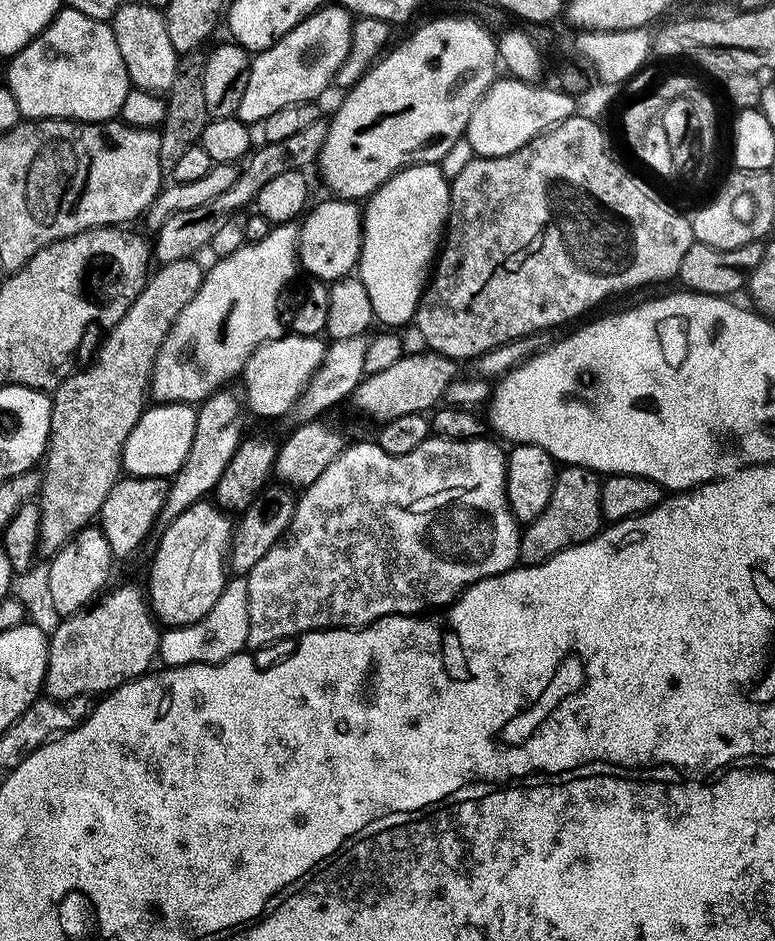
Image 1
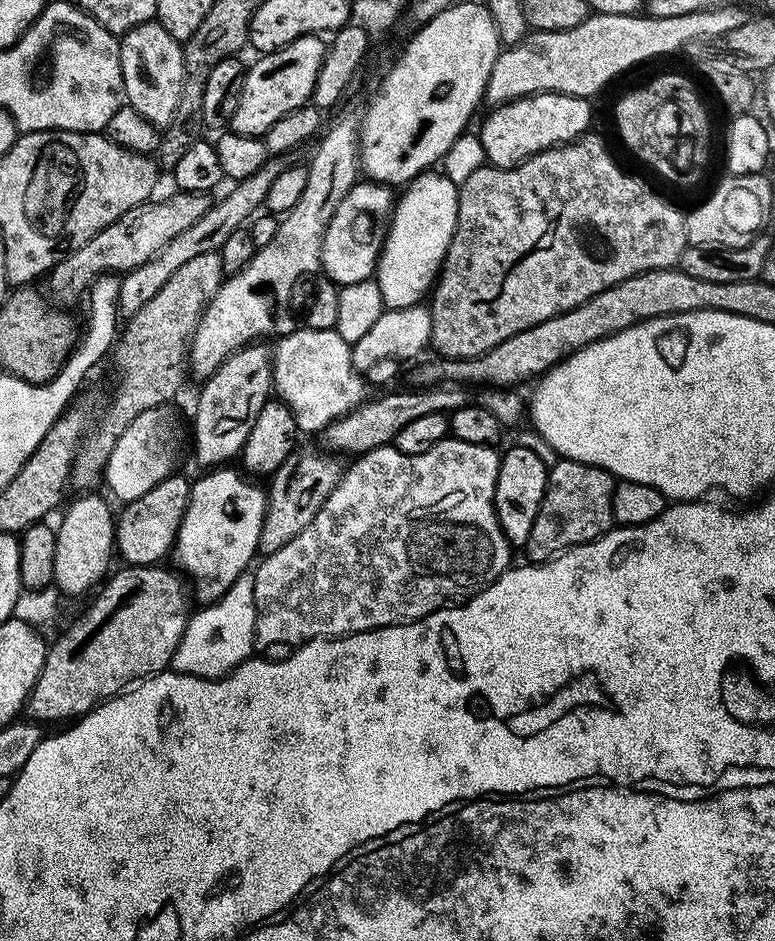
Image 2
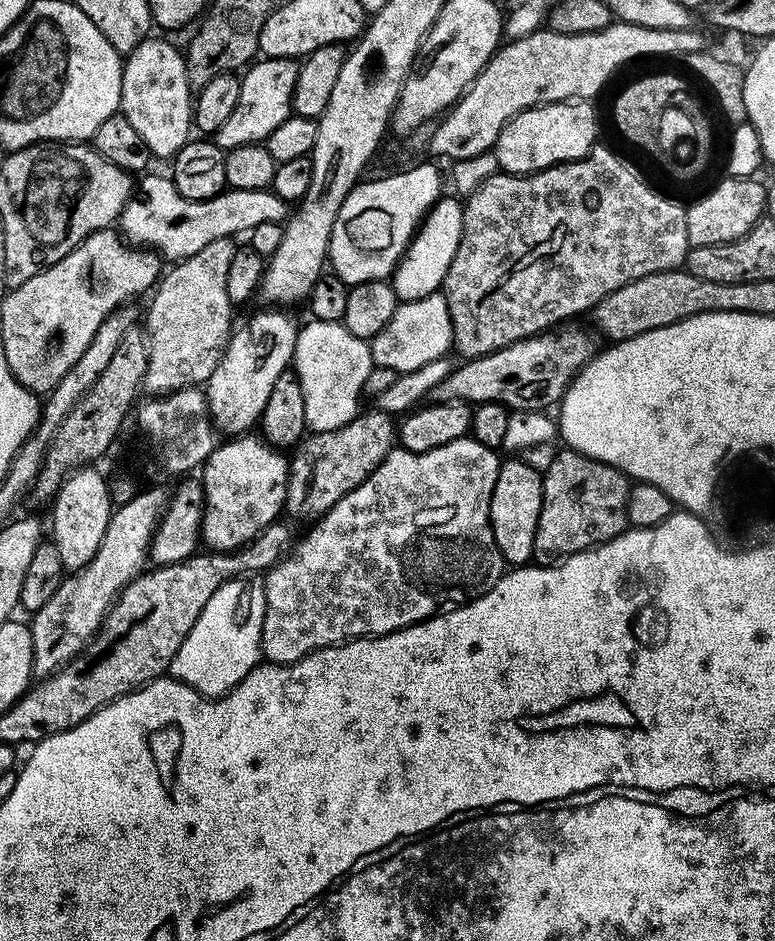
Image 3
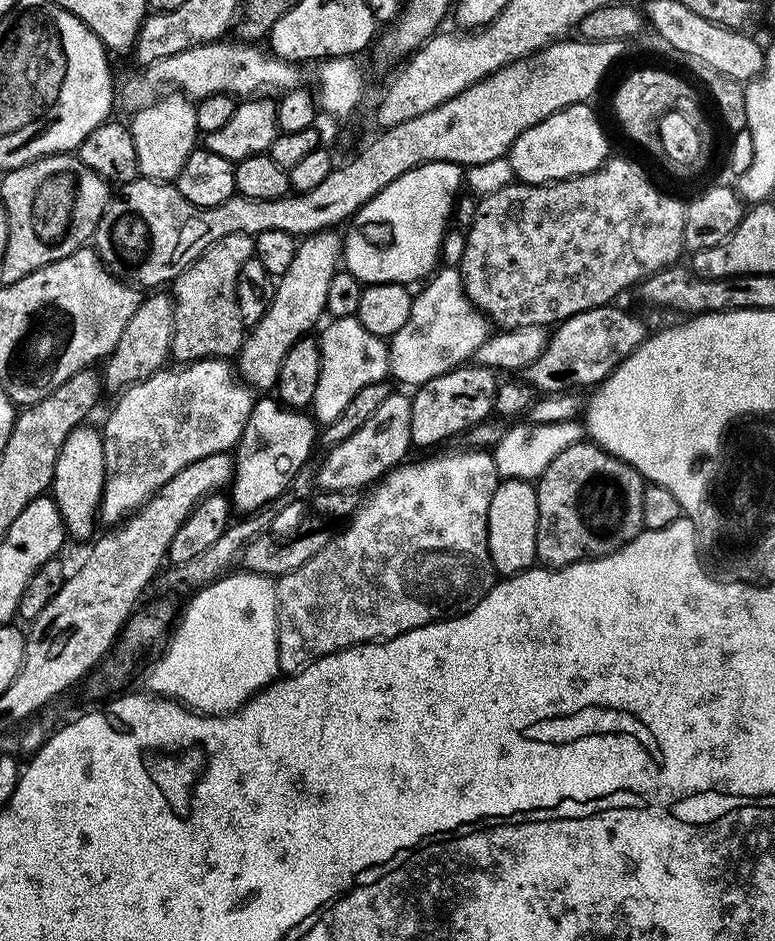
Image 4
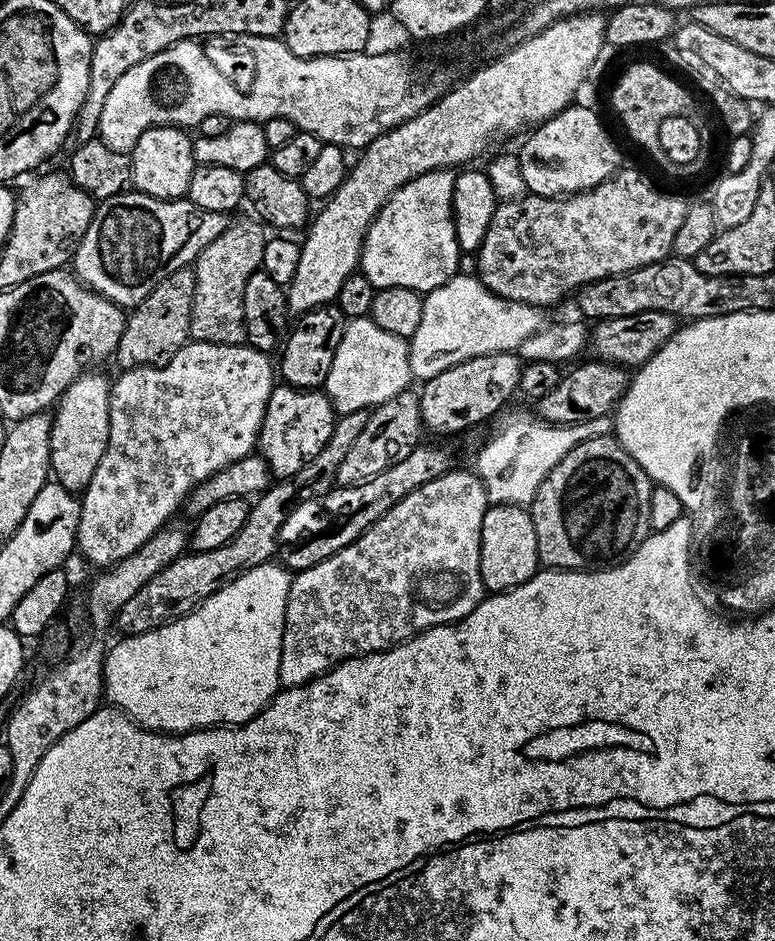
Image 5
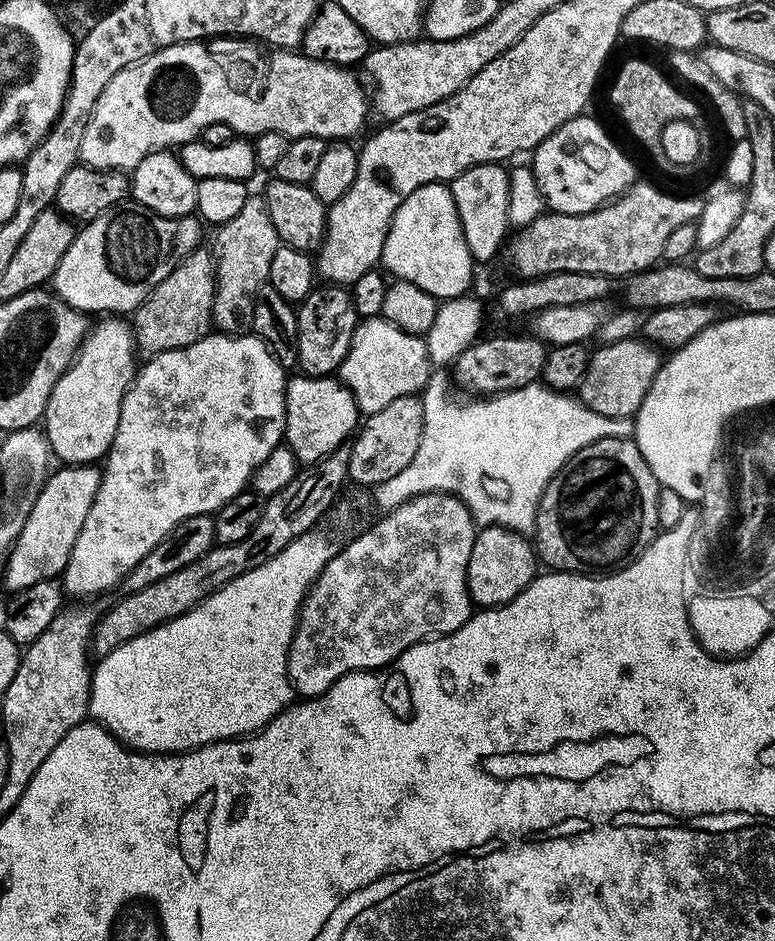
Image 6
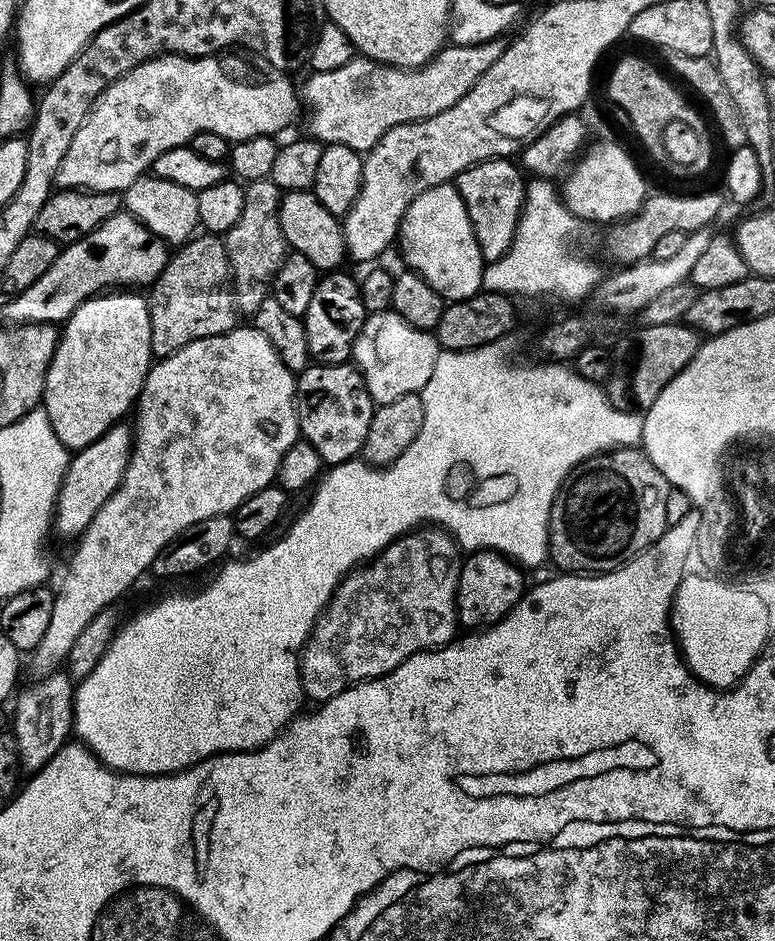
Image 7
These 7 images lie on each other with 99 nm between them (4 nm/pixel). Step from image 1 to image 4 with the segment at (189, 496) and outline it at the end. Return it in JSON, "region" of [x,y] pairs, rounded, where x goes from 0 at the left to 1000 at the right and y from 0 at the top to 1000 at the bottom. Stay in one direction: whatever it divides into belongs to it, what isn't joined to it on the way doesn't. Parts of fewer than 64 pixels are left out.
{"region":[[[437,245],[405,247],[383,258],[379,278],[374,278],[369,291],[355,299],[356,311],[351,315],[348,329],[343,329],[338,342],[333,342],[316,356],[315,367],[310,369],[307,399],[316,408],[330,414],[355,413],[369,372],[374,372],[379,363],[399,356],[408,343],[414,343],[413,336],[419,335],[421,307],[440,281],[441,251]]]}

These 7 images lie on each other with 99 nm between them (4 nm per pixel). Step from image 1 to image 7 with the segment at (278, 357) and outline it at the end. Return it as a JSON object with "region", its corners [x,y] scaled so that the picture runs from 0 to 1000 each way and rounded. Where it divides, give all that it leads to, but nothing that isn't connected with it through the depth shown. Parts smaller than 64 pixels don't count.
{"region":[[[508,330],[483,332],[470,341],[467,351],[454,369],[453,386],[465,392],[486,430],[508,427],[519,419],[542,417],[560,397],[560,385],[565,385],[569,368],[556,352],[535,349]]]}

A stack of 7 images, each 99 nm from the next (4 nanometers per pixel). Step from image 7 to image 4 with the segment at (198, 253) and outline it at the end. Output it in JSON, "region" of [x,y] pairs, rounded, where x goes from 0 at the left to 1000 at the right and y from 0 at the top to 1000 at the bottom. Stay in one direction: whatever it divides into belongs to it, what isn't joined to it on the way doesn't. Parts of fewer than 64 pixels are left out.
{"region":[[[201,308],[187,313],[178,329],[173,329],[168,343],[157,351],[152,368],[137,379],[132,387],[132,408],[145,419],[154,419],[169,408],[194,402],[218,386],[225,353],[225,319],[215,309]]]}

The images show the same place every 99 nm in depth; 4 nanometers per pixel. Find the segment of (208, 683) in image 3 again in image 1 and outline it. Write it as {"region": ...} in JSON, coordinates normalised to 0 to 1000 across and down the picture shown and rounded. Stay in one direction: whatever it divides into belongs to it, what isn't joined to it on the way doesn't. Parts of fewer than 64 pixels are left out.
{"region":[[[299,614],[290,620],[281,640],[255,661],[234,667],[217,667],[206,673],[205,700],[215,709],[228,710],[241,706],[280,706],[292,699],[316,692],[320,682],[320,618]]]}

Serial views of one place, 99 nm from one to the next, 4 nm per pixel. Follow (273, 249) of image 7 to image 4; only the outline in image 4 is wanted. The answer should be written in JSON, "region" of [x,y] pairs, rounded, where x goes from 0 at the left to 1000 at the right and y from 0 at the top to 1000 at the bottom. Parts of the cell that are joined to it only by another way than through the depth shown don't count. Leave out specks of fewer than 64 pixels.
{"region":[[[292,249],[292,253],[281,253],[245,283],[240,283],[221,299],[219,310],[225,316],[225,353],[222,355],[221,382],[227,385],[246,385],[270,380],[299,380],[315,367],[317,350],[312,342],[312,334],[307,334],[307,287],[319,276],[326,275],[330,257],[317,249]]]}

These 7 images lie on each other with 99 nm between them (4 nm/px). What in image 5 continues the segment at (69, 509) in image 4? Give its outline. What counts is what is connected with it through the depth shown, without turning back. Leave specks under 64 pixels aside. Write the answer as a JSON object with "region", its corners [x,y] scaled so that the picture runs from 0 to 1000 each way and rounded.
{"region":[[[124,393],[102,400],[77,420],[67,442],[65,461],[65,498],[71,513],[79,514],[95,525],[107,524],[108,518],[121,508],[132,482],[137,482],[137,470],[142,465],[141,401],[128,400]]]}

